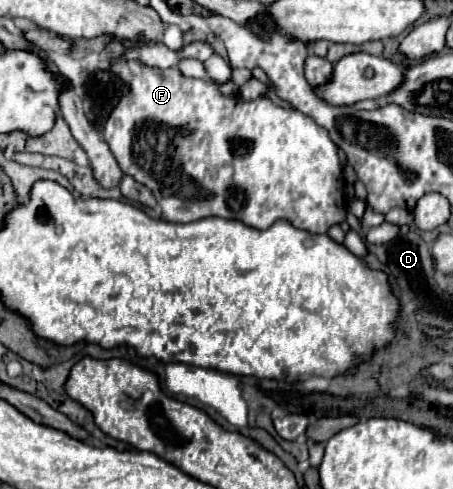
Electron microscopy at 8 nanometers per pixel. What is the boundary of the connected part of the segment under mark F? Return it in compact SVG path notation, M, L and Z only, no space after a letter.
M119 60L119 62L111 64L111 70L131 86L131 92L129 92L129 96L119 100L119 104L115 106L115 110L107 118L105 140L111 148L111 152L115 154L115 160L119 162L121 170L125 174L133 176L137 182L141 182L141 184L145 184L147 188L153 190L153 194L157 198L157 204L163 210L163 220L167 220L167 222L195 222L195 220L203 220L203 218L209 218L209 216L219 216L219 218L239 220L239 222L243 222L251 228L257 228L257 230L267 230L277 220L287 220L295 228L307 230L311 234L327 234L331 226L343 224L347 220L347 200L345 200L345 192L343 192L345 182L343 182L343 176L341 176L341 160L337 156L337 146L331 142L327 130L317 126L309 116L301 114L295 108L291 108L291 110L275 108L269 98L257 98L253 102L245 102L241 96L235 96L235 98L221 96L221 92L217 88L217 82L185 78L185 76L181 76L181 72L175 66L171 66L167 70L161 70L161 68L153 68L153 66L135 62L135 60Z

